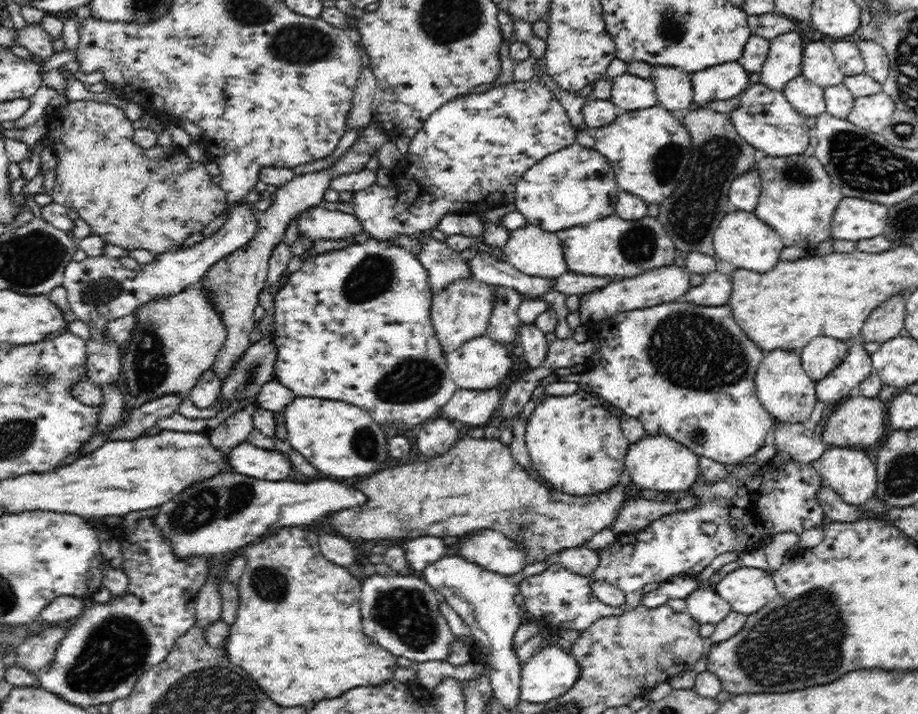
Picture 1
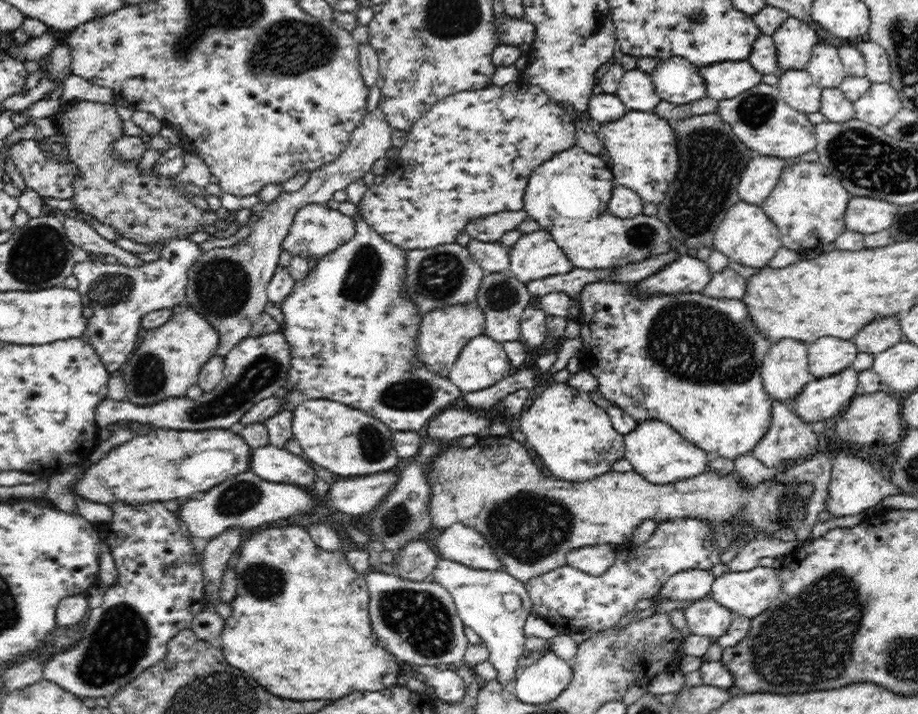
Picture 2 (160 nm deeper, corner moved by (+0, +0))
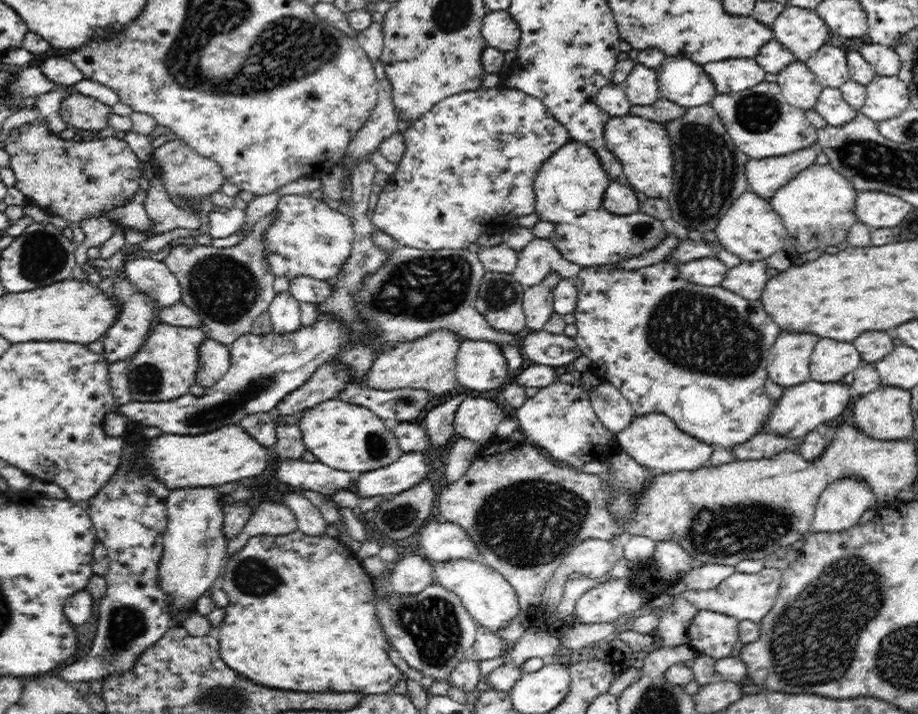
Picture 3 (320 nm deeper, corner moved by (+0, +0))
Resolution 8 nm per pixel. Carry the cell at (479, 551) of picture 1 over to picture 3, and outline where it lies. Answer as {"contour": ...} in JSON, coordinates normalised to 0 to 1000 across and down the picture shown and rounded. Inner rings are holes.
{"contour":[[[466,728],[454,745],[454,762],[467,786],[480,789],[501,782],[523,780],[519,763],[500,734]]]}

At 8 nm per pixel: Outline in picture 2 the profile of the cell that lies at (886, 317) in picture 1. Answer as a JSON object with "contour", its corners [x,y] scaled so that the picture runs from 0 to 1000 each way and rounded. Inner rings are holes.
{"contour":[[[959,445],[932,466],[929,480],[936,493],[955,497],[980,479],[980,445]]]}

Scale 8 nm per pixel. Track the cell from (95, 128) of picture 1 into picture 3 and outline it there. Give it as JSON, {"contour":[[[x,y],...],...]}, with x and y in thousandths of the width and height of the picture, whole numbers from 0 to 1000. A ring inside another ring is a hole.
{"contour":[[[84,129],[74,130],[66,143],[64,158],[73,176],[89,182],[111,182],[118,176],[123,150]]]}

